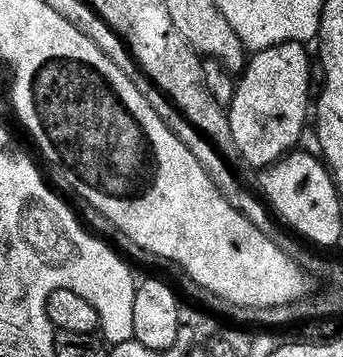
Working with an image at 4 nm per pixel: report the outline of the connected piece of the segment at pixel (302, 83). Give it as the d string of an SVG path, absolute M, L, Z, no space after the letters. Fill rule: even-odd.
M285 41L284 44L277 45L276 47L257 50L257 52L249 58L244 72L237 78L237 89L234 98L228 106L228 116L230 119L230 126L232 127L232 139L234 140L233 148L235 150L238 149L239 155L242 156L255 171L261 171L269 166L275 165L281 157L284 157L287 153L291 152L291 150L297 146L294 144L301 139L302 132L306 129L306 112L308 112L309 109L311 112L312 109L312 97L310 101L310 57L306 54L306 49L307 46L305 44L297 41Z

